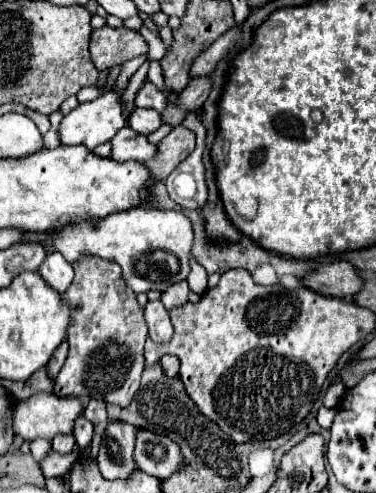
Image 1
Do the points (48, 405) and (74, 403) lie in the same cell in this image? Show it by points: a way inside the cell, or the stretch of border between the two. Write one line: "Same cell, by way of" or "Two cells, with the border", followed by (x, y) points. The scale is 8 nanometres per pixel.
Same cell, by way of (61, 406)

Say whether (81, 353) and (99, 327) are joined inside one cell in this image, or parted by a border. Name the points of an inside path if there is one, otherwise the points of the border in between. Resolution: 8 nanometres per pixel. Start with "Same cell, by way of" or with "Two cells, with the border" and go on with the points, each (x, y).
Same cell, by way of (97, 343)

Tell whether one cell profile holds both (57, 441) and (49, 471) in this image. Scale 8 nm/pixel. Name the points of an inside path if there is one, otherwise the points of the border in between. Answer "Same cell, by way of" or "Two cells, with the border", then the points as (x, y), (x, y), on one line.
Two cells, with the border (52, 450), (55, 450), (60, 454), (69, 454), (77, 450)

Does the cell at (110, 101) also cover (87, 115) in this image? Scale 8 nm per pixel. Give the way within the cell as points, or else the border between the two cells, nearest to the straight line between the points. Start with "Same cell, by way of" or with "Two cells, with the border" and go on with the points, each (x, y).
Same cell, by way of (98, 104)

